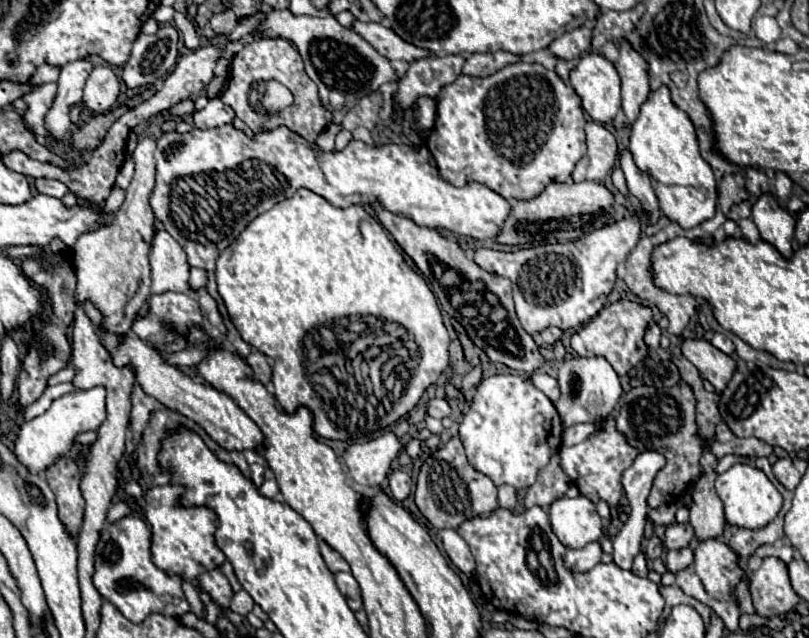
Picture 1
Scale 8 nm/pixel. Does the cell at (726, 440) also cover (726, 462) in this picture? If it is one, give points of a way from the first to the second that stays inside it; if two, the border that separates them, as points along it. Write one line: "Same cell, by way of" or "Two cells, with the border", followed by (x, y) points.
Two cells, with the border (719, 460), (721, 460), (723, 457), (729, 454), (738, 454), (739, 456), (748, 456), (749, 458), (754, 459)

